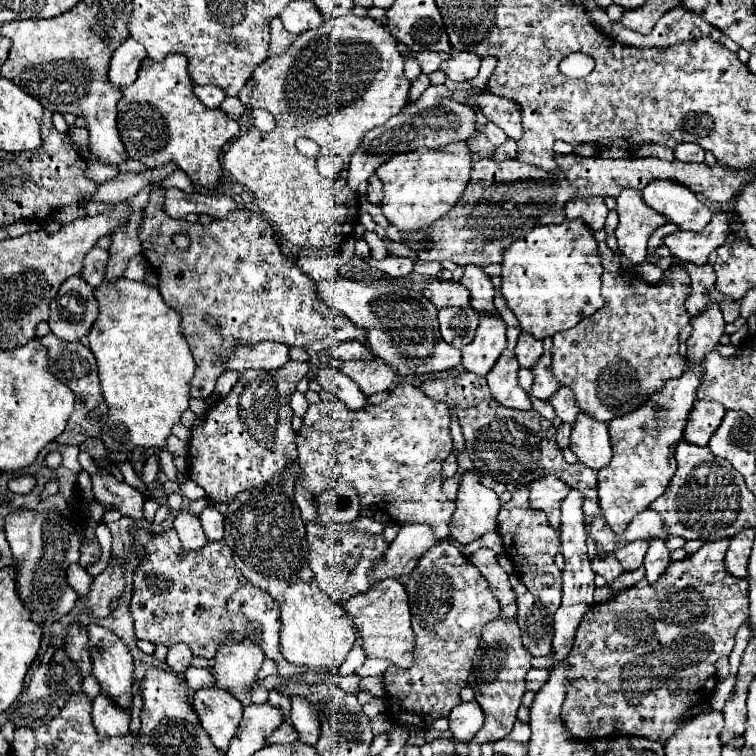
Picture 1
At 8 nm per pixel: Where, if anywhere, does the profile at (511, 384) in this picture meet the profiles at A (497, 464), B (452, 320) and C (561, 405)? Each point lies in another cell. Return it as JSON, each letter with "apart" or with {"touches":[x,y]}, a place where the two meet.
{"A":{"touches":[508,406]},"B":"apart","C":"apart"}

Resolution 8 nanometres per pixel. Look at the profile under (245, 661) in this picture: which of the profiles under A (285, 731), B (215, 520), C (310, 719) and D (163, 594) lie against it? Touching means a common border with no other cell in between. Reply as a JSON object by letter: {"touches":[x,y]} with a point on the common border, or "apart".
{"A":"apart","B":"apart","C":"apart","D":{"touches":[240,641]}}

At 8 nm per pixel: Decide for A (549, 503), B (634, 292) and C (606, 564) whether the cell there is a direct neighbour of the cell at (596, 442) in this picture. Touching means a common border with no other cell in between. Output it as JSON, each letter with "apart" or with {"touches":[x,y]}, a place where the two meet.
{"A":"apart","B":{"touches":[593,417]},"C":"apart"}

